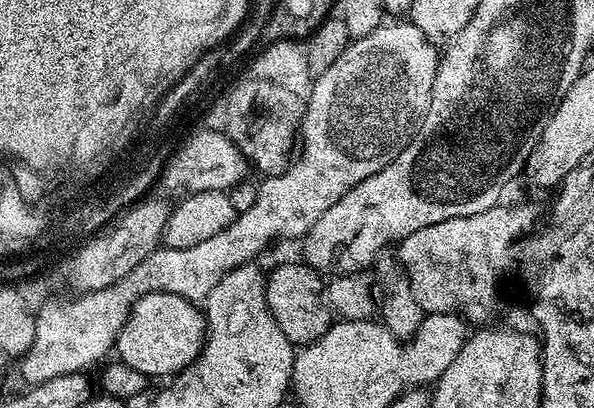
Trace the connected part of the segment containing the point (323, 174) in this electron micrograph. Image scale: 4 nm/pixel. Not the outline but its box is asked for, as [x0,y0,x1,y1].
[19,21,438,385]

